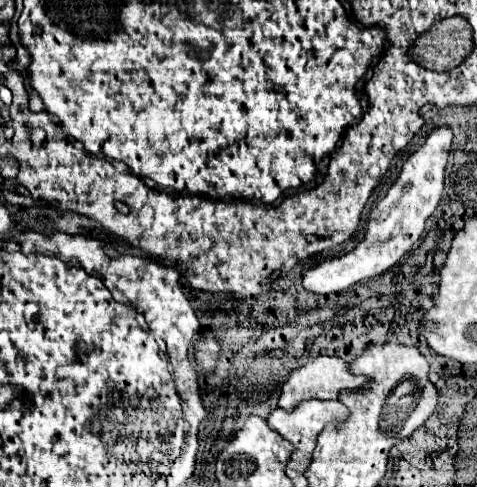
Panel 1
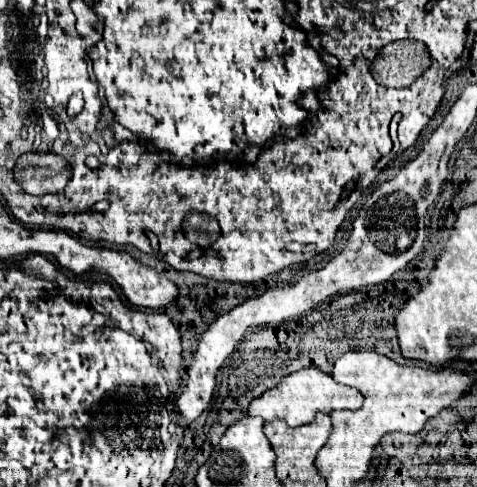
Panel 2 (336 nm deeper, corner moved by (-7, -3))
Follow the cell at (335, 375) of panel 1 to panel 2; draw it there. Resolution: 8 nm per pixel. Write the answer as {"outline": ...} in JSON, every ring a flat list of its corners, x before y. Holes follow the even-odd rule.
{"outline":[[303,368,299,372,289,374,281,384,267,390,261,398,255,398,249,404,247,414,261,416,265,422,279,418,279,420,285,420,291,428,295,428,299,424,311,422,317,412,331,414,333,410,359,410,361,404,363,404,363,396,355,388,333,382,333,378,321,372,319,368]]}

